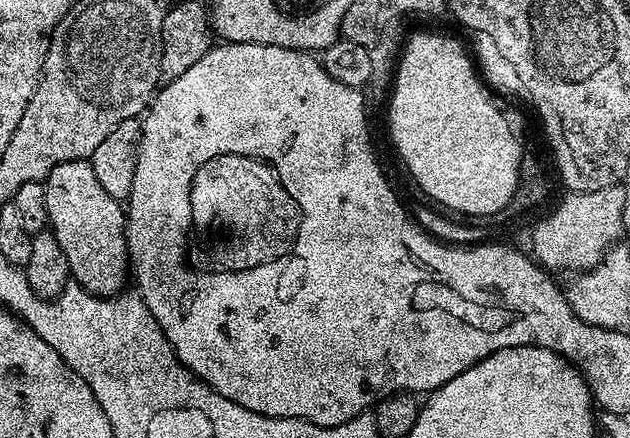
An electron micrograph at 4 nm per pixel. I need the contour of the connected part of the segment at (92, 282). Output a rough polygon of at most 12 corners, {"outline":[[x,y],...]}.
{"outline":[[85,159],[45,180],[49,229],[71,279],[129,283],[127,217]]}

